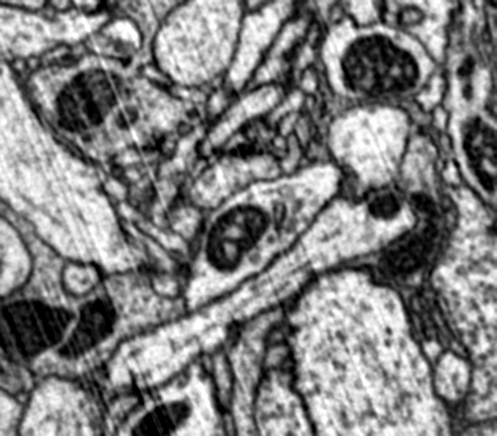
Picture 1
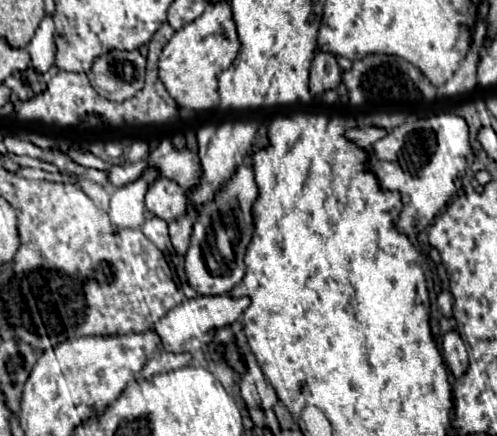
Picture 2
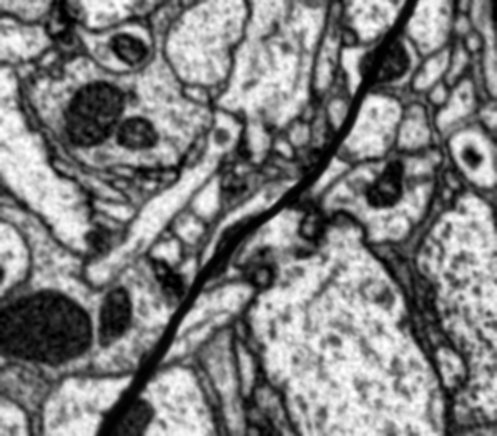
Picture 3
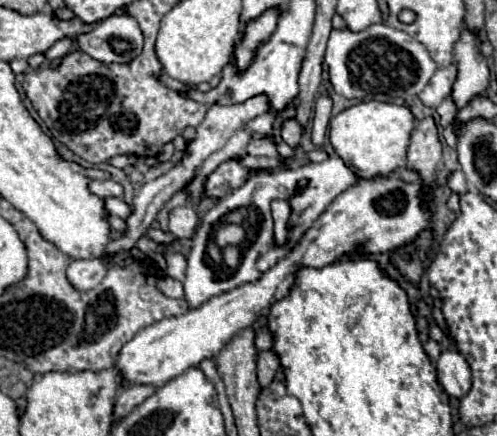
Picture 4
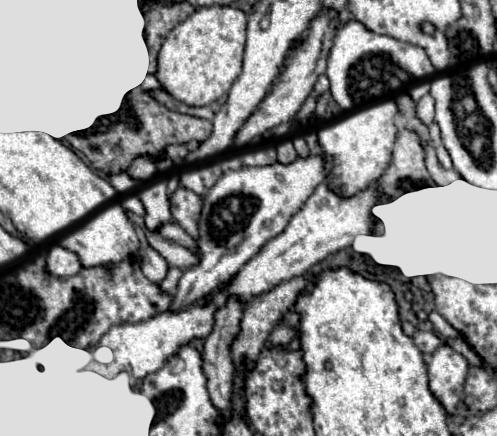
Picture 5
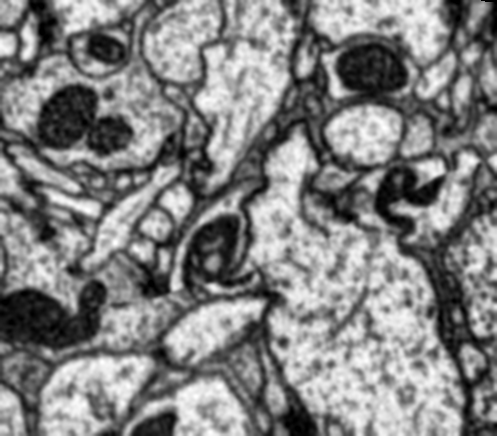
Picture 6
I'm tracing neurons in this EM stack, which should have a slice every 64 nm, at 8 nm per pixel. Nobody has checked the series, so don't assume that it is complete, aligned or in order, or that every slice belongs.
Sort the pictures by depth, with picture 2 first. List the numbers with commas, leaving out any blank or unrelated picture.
2, 6, 3, 4, 1, 5

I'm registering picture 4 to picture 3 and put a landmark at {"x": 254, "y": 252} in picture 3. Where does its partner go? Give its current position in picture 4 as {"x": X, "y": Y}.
{"x": 266, "y": 259}

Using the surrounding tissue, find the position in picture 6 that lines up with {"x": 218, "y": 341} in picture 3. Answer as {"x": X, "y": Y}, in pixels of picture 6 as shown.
{"x": 247, "y": 343}

